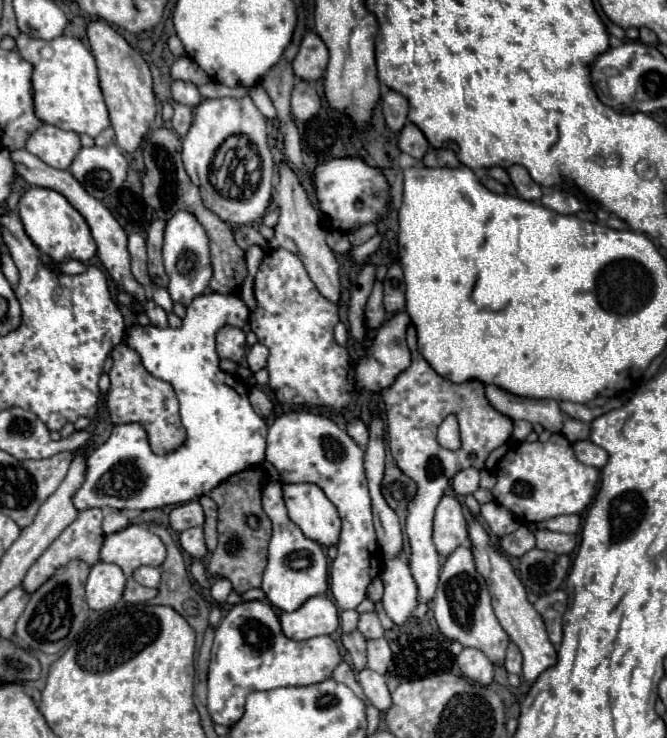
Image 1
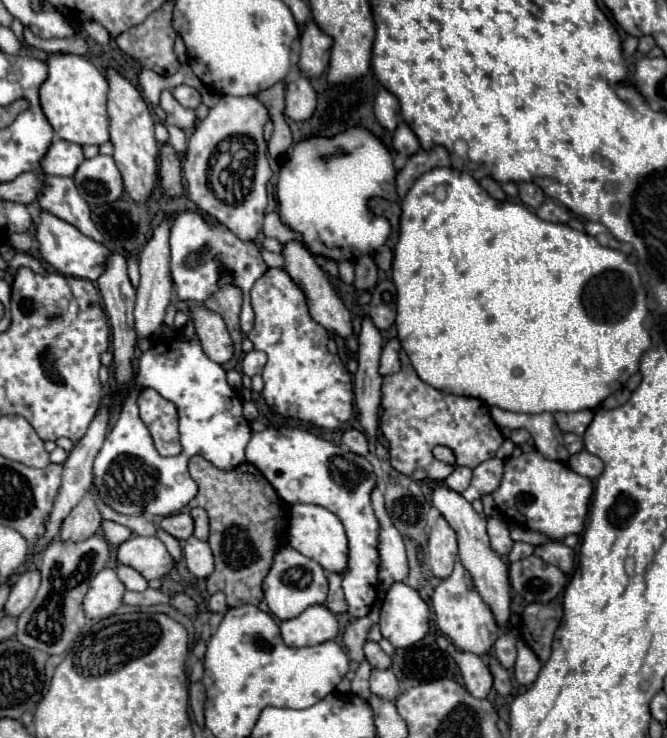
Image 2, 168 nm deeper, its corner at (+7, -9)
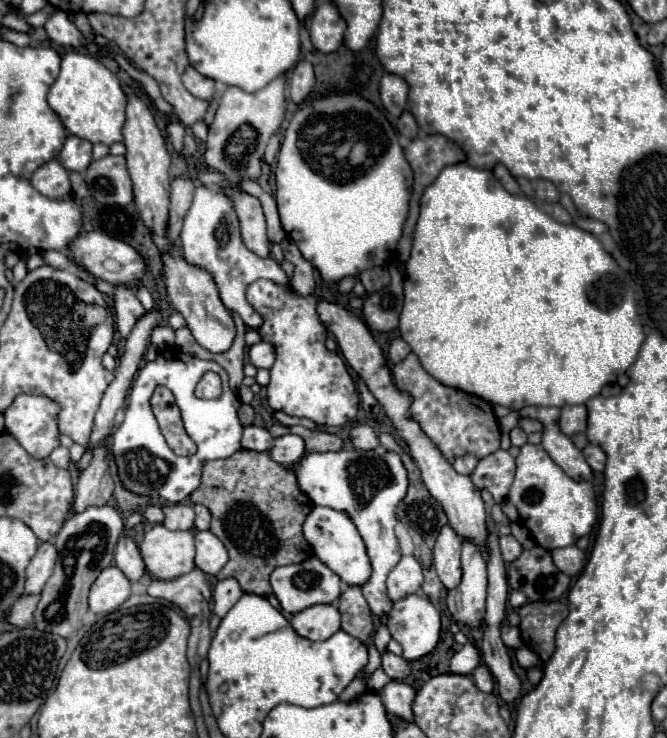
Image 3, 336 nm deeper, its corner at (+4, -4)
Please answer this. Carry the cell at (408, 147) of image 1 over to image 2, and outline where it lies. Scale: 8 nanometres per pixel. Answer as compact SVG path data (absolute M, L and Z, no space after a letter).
M400 123L394 131L394 137L392 137L392 145L398 153L410 157L414 155L418 149L420 149L420 143L418 143L418 137L412 133L412 129L408 129L406 123Z

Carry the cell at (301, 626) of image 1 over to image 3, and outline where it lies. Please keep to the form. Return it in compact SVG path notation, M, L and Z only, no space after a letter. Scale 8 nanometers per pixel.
M315 604L293 614L293 630L309 640L327 640L341 628L341 616L333 604Z

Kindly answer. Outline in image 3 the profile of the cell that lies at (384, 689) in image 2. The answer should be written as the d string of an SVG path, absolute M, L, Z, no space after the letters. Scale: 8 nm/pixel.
M391 680L389 684L385 684L383 690L379 690L379 696L383 700L383 706L389 714L393 716L401 716L405 720L413 720L413 712L411 712L411 702L415 698L415 688L411 688L405 682L399 680Z

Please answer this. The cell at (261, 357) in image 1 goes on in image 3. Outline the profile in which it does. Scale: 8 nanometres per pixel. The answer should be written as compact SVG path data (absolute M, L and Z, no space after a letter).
M259 342L249 348L249 362L255 368L271 368L271 364L275 362L275 350L267 342Z

